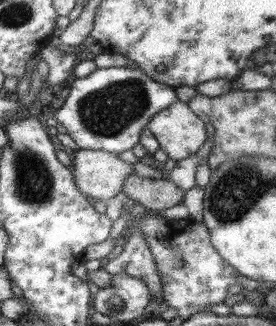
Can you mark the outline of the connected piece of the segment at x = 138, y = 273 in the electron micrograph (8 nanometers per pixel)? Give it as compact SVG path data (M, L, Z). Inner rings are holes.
M137 231L127 235L123 240L123 251L103 268L111 274L127 273L145 281L153 296L156 292L161 292L162 280L145 236Z

